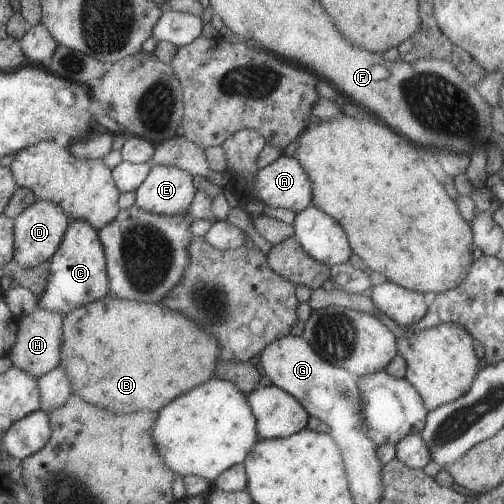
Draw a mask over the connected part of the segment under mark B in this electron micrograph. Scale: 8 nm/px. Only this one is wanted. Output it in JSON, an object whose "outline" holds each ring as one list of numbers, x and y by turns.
{"outline":[[106,295,100,300,79,306,63,317,60,365,70,379,73,394,114,414,129,415,134,410,138,412,144,408,158,412,177,396,215,376,220,359,218,342,186,316,164,308,160,303,136,302]]}

